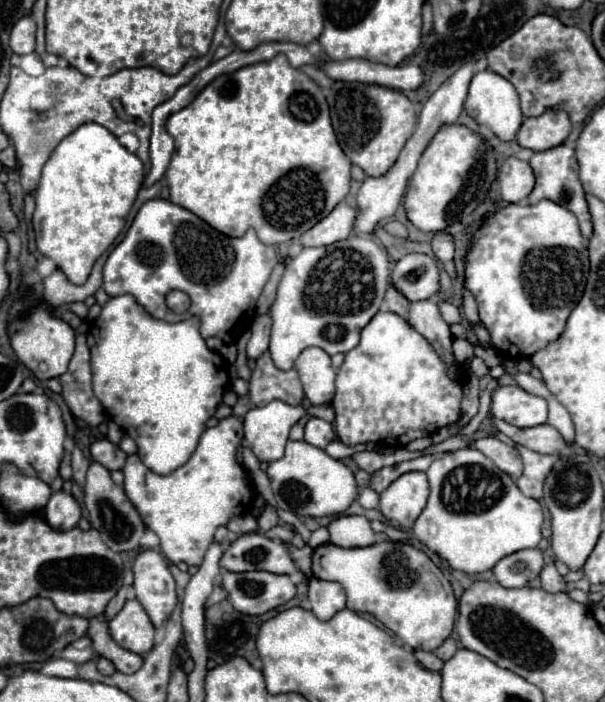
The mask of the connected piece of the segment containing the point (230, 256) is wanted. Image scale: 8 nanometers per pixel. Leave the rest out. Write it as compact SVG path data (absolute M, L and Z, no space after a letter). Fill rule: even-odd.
M154 198L142 204L124 240L110 252L104 266L104 290L108 292L108 296L120 296L120 294L136 296L136 300L154 318L160 318L166 322L180 322L190 316L198 316L202 338L218 336L224 342L232 342L240 332L244 332L248 320L252 322L256 314L256 300L276 264L278 264L276 248L262 244L254 230L248 230L242 238L230 238L214 230L212 226L208 226L190 210L170 200ZM170 290L182 290L190 296L192 304L184 314L166 312L166 294Z

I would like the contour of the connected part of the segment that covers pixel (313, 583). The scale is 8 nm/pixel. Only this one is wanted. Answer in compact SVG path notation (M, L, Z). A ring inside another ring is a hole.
M310 578L308 598L312 604L312 612L318 620L330 620L336 612L346 608L346 594L338 582Z

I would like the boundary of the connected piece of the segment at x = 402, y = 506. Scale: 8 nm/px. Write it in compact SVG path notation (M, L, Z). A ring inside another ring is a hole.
M410 472L396 478L380 494L380 512L402 528L412 528L428 500L428 480L424 472Z

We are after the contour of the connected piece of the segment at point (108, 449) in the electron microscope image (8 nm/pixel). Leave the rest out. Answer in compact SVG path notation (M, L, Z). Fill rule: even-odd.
M108 438L94 440L90 446L90 454L96 462L106 466L108 470L122 470L126 462L126 452L120 450L118 444L112 444Z

